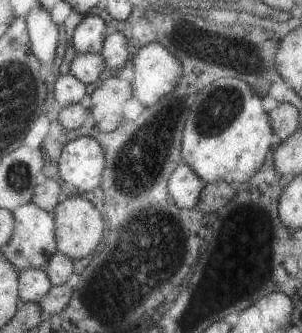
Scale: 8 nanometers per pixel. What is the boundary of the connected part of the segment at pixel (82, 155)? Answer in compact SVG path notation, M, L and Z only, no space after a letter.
M78 136L68 141L62 147L56 162L58 177L62 181L70 183L74 189L79 191L80 195L99 186L100 175L104 169L104 156L100 144L94 137Z

